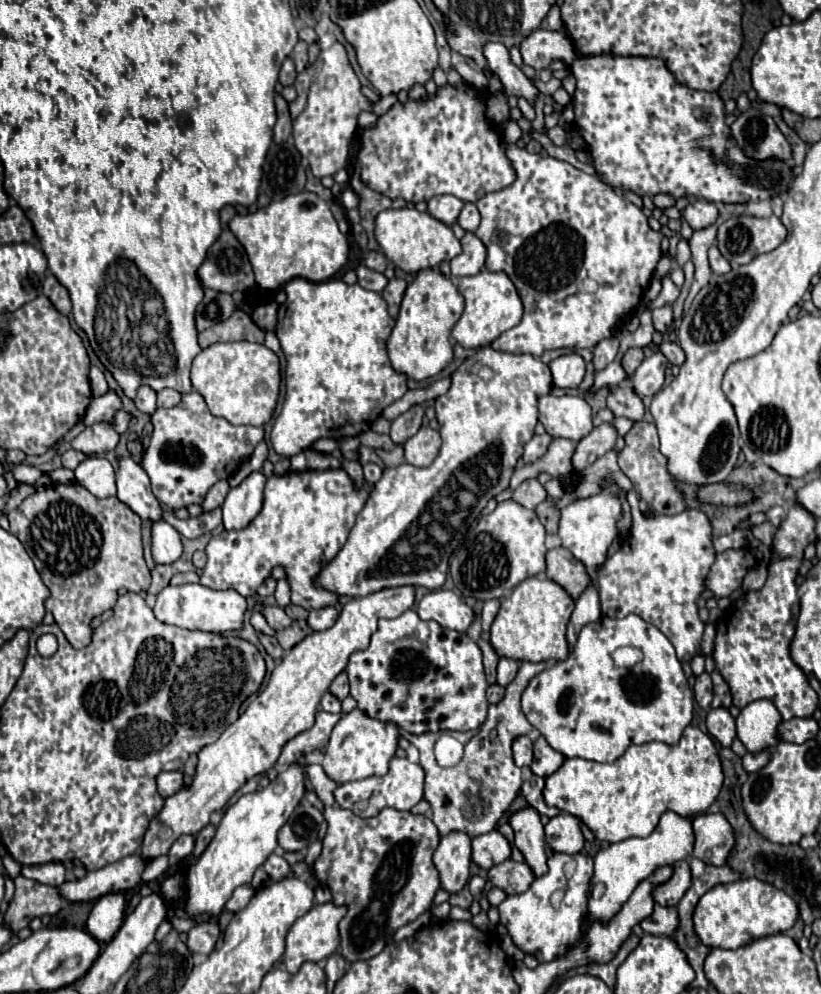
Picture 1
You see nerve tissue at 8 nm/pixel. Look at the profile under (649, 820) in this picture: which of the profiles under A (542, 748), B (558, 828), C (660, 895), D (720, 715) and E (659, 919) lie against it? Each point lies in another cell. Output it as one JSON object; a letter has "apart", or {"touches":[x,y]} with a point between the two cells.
{"A":{"touches":[557,769]},"B":{"touches":[571,814]},"C":"apart","D":{"touches":[712,737]},"E":"apart"}

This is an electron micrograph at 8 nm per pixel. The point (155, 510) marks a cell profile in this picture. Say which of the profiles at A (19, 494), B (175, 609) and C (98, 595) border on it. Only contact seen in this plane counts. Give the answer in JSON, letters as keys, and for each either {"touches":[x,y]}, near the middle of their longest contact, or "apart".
{"A":"apart","B":"apart","C":{"touches":[128,507]}}

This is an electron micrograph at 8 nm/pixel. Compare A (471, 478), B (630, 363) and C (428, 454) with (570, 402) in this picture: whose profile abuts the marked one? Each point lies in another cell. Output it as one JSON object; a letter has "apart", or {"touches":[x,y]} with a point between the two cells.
{"A":{"touches":[537,403]},"B":"apart","C":"apart"}

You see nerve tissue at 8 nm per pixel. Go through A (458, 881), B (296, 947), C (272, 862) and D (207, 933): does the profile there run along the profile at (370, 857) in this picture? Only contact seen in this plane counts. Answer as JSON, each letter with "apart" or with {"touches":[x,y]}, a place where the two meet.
{"A":{"touches":[435,865]},"B":{"touches":[339,921]},"C":"apart","D":"apart"}

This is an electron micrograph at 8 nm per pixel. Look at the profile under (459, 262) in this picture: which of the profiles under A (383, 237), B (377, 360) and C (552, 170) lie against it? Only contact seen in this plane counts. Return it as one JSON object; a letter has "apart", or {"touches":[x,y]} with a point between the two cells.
{"A":{"touches":[460,249]},"B":"apart","C":{"touches":[483,246]}}

